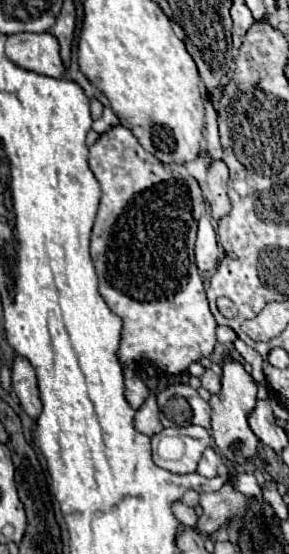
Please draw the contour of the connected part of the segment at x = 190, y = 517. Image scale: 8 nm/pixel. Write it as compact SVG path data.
M182 502L174 504L174 514L178 516L178 520L180 520L184 526L190 526L190 528L194 528L194 526L198 524L198 516L196 516L194 508L188 508L188 506L184 506Z

